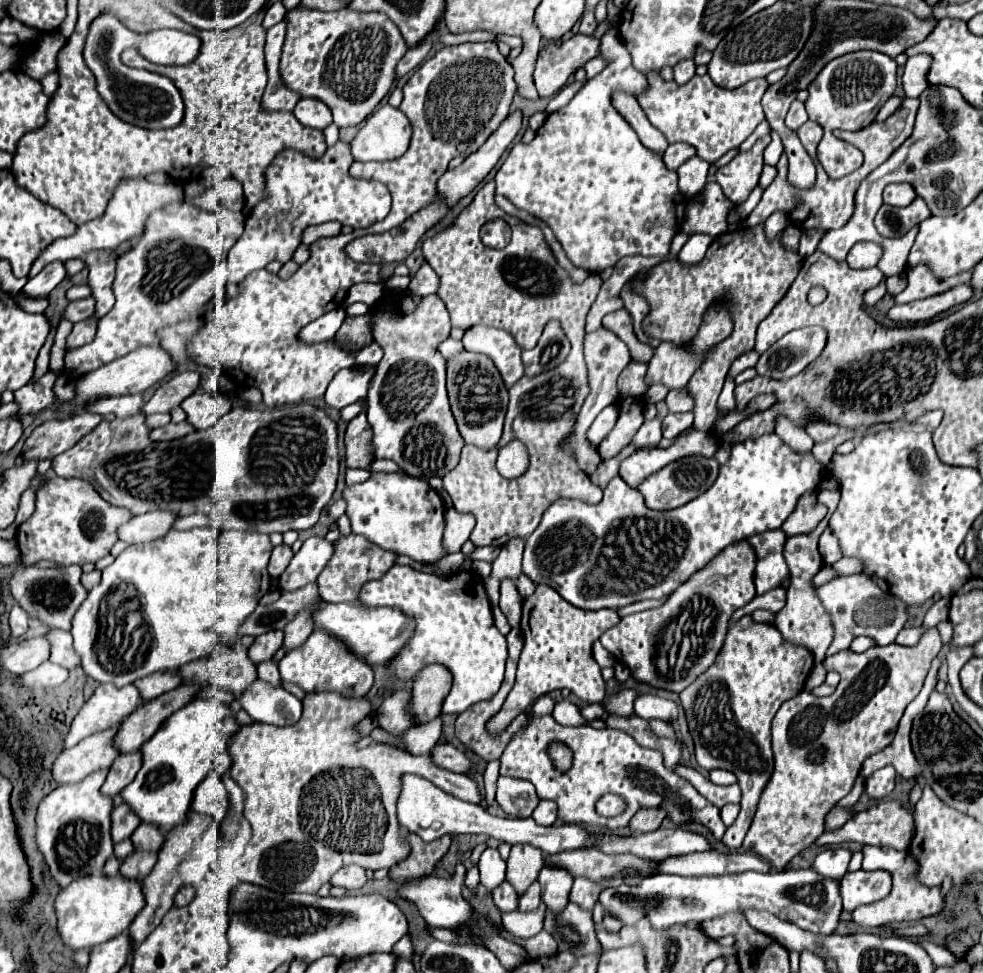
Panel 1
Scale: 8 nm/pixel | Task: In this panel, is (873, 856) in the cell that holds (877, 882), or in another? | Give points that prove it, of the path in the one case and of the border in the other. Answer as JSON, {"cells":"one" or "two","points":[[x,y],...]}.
{"cells":"two","points":[[863,906],[864,904],[871,904],[872,902],[882,900],[882,898],[887,898],[892,887],[892,877],[885,870],[867,871],[861,869]]}

